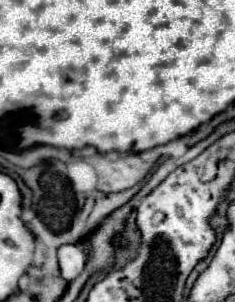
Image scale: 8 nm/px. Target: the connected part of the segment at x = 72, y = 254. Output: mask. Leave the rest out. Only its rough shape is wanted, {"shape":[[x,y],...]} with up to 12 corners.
{"shape":[[81,243],[57,251],[61,279],[69,283],[85,267]]}

